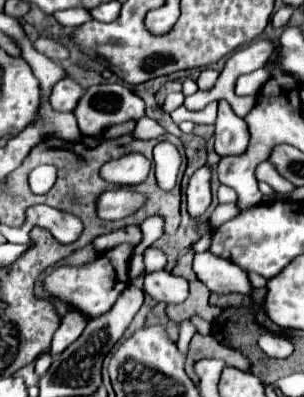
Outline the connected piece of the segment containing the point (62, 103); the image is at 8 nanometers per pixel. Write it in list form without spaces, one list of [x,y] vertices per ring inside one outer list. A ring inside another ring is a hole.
[[[69,78],[63,79],[51,89],[51,107],[55,107],[55,111],[73,111],[81,95],[83,88],[78,83]]]

